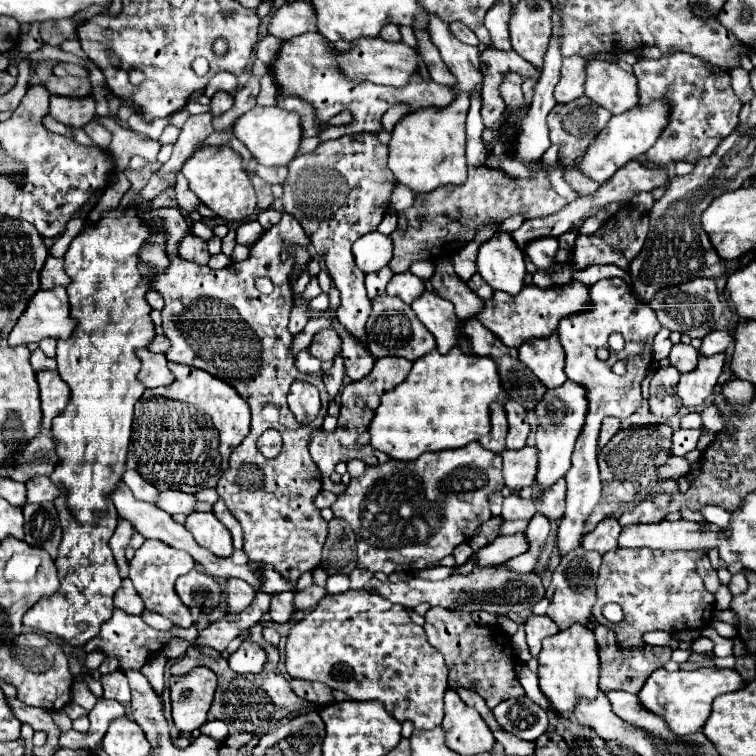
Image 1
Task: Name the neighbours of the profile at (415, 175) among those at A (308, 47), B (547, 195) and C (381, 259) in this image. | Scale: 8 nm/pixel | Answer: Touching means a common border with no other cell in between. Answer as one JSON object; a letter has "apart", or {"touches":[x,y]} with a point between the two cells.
{"A":{"touches":[434,106]},"B":{"touches":[446,186]},"C":"apart"}

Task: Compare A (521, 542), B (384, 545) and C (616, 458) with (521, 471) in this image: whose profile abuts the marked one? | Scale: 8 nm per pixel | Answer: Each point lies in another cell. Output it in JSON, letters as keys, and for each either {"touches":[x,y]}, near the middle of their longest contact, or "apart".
{"A":"apart","B":{"touches":[501,470]},"C":"apart"}

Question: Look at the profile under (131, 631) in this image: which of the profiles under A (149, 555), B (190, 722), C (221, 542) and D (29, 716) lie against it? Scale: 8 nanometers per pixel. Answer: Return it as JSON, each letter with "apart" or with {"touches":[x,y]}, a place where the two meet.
{"A":{"touches":[184,627]},"B":"apart","C":"apart","D":"apart"}

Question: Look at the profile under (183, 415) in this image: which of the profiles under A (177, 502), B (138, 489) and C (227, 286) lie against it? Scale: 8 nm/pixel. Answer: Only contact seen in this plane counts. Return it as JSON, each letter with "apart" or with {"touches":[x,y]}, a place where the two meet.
{"A":{"touches":[178,491]},"B":{"touches":[144,478]},"C":{"touches":[238,395]}}

